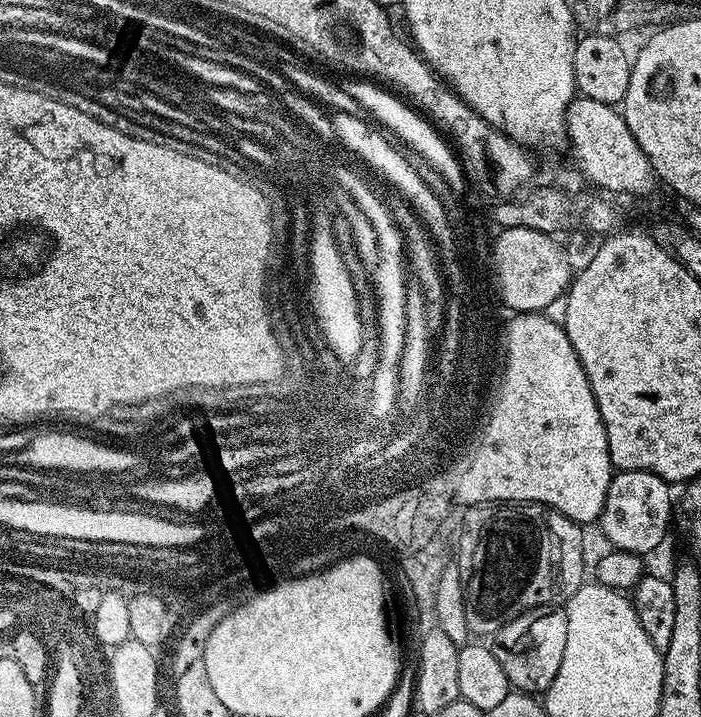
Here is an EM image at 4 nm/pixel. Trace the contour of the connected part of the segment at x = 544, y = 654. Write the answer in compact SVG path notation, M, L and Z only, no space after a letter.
M560 606L531 608L501 628L494 637L494 651L513 689L529 694L543 694L554 682L562 653L566 650L566 614Z

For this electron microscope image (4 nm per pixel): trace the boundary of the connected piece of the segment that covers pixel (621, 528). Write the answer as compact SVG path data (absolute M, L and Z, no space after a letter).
M642 470L629 472L617 471L610 482L610 490L606 490L606 502L602 506L602 514L598 521L598 529L609 540L613 549L633 552L634 555L648 558L652 551L668 536L668 523L674 520L673 489L667 480L658 478L658 474L650 474Z

